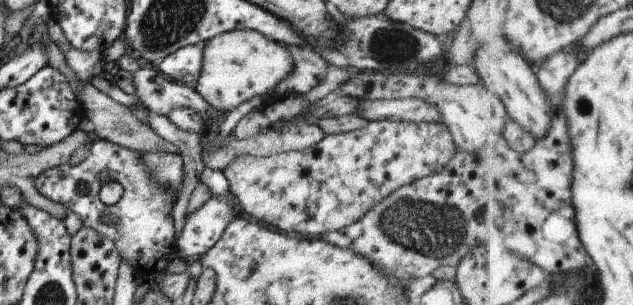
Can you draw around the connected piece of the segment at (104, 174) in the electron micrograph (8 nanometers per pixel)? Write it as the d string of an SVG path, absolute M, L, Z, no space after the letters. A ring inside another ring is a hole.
M98 138L91 144L90 154L76 166L64 163L42 172L34 180L38 192L50 200L64 204L76 213L84 227L100 232L116 244L121 260L126 260L139 275L138 282L153 283L165 276L168 264L177 257L177 239L172 208L174 192L166 190L150 178L150 170L142 162L142 151L122 147L110 140ZM107 182L122 184L124 194L117 204L107 206L98 197ZM102 216L112 216L114 224L100 222Z

